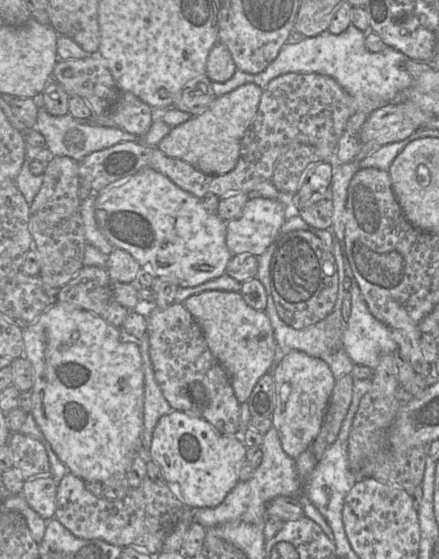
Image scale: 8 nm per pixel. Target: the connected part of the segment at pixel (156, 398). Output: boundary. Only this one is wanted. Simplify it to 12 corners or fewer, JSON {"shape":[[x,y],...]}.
{"shape":[[147,332],[140,339],[144,371],[142,446],[150,452],[159,419],[173,409],[154,374]]}

